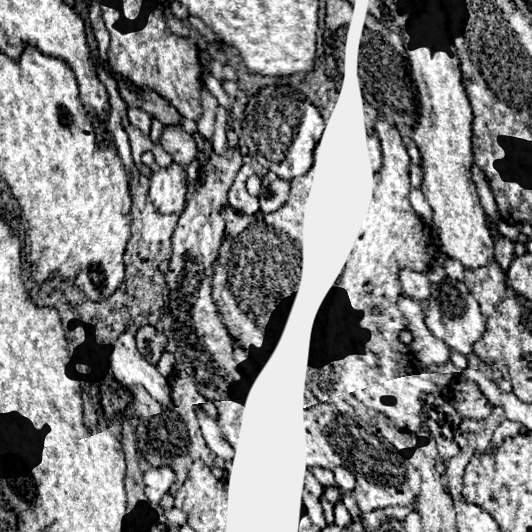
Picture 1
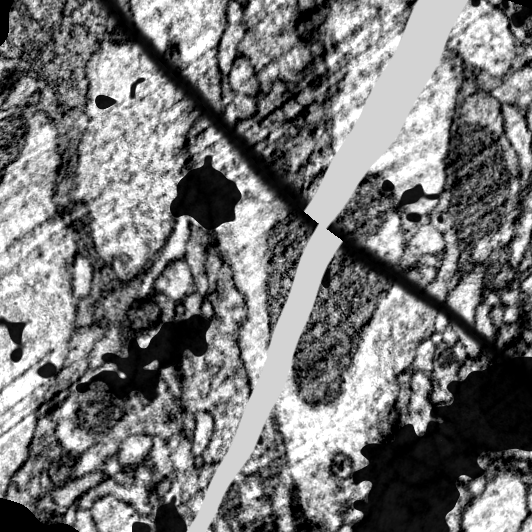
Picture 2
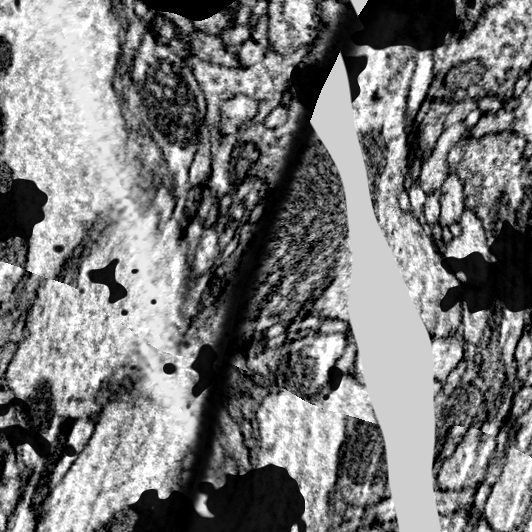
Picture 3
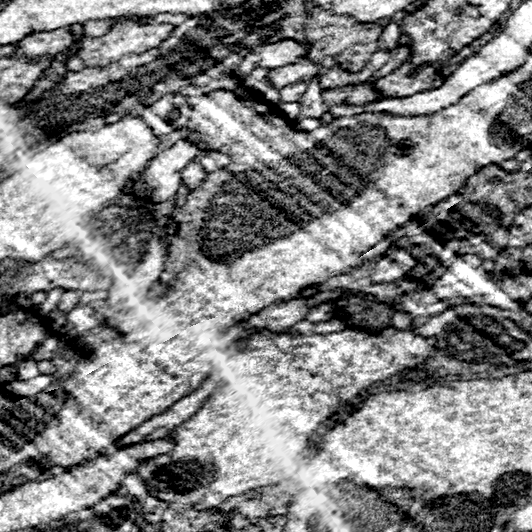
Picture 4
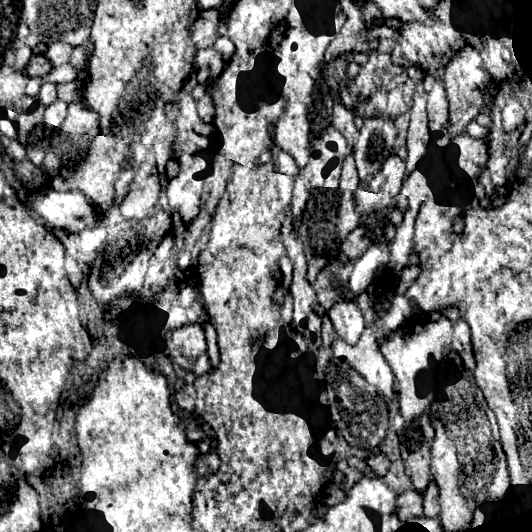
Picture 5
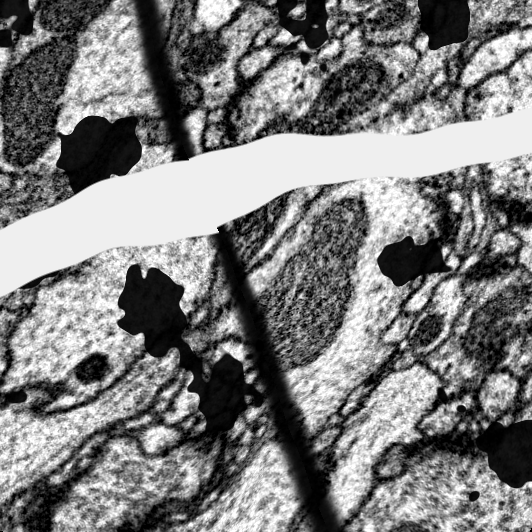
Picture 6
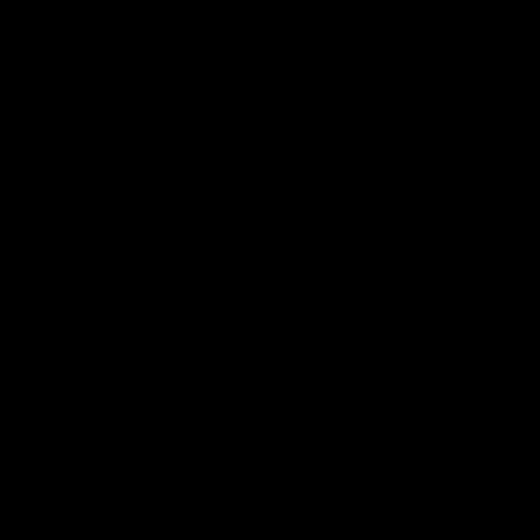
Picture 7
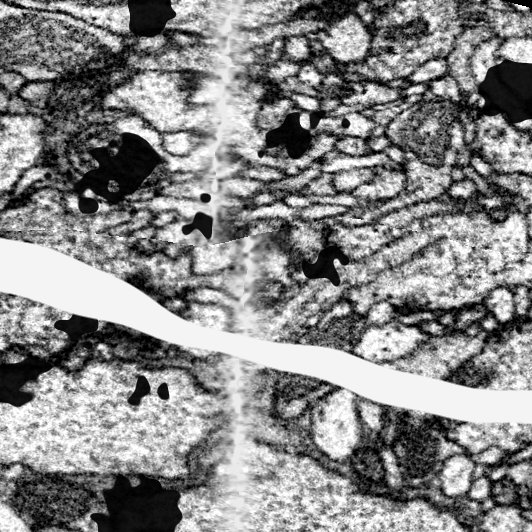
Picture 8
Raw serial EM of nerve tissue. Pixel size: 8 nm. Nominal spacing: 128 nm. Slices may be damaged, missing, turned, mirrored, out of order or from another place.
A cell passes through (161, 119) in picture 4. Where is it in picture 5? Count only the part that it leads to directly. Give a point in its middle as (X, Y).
(347, 323)

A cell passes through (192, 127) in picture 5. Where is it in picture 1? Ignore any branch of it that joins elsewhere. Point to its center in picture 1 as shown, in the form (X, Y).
(169, 434)

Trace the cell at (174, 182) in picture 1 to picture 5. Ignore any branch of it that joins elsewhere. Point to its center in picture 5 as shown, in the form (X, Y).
(184, 343)

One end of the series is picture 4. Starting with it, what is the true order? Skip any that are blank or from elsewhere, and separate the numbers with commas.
4, 3, 2, 6, 1, 8, 5

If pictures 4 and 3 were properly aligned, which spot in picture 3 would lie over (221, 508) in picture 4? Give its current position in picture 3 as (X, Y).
(6, 351)

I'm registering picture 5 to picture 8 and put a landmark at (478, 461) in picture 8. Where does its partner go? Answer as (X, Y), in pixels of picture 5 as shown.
(88, 88)

